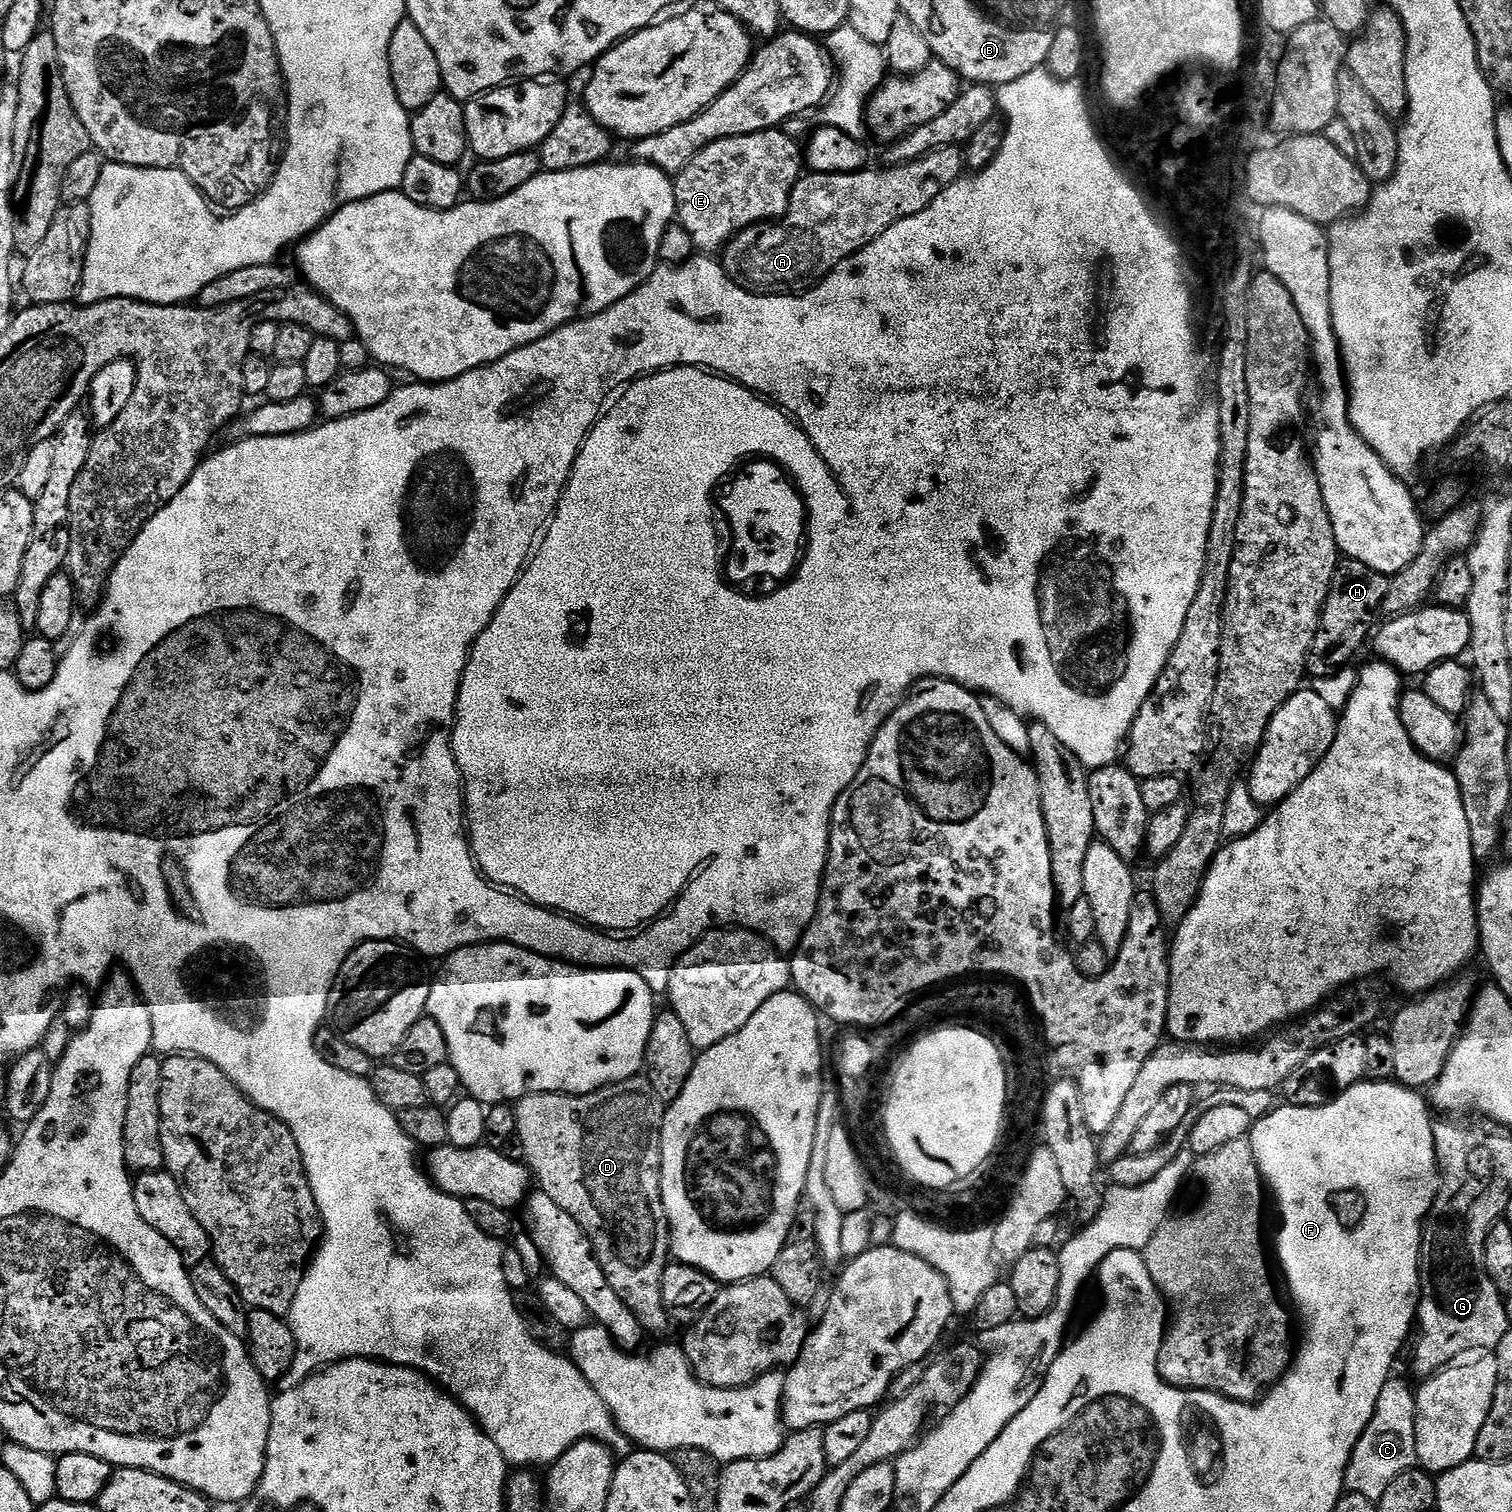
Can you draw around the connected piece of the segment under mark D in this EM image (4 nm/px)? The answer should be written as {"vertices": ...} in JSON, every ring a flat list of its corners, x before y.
{"vertices":[[641,1074,631,1076,629,1080,623,1080,617,1084,611,1084,605,1088,599,1088,597,1092,591,1092,585,1096,566,1096,562,1092,543,1092,533,1096,523,1096,521,1100,515,1101,516,1110,516,1136,522,1140,525,1158,523,1163,528,1165,528,1171,532,1173,532,1179,538,1185,539,1191,550,1194,554,1202,586,1234,586,1238,592,1247,592,1253,602,1266,602,1274,606,1274,606,1282,622,1298,622,1302,635,1314,645,1333,664,1332,670,1327,668,1311,664,1309,662,1302,662,1274,670,1263,670,1241,668,1239,668,1219,664,1213,664,1203,662,1202,662,1190,660,1189,660,1126,662,1123,662,1105,658,1094,654,1094,654,1086,650,1086,648,1077]]}

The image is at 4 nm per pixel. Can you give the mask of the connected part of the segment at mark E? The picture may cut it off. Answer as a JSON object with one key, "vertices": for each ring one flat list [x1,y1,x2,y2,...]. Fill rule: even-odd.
{"vertices":[[768,128,765,132,755,132,754,134,742,134,734,138,722,138,718,142,710,142,706,146,706,150,702,150,698,154,694,154,694,158,690,158,690,162,686,166,686,170,675,173,674,183,676,186,676,220,685,228,690,238,694,238,694,246,704,254,716,254,723,249,724,245,732,240,742,230,746,230,755,224,762,224,765,220,778,220,786,214,786,210,790,207,790,196,794,190,794,186,799,182,802,173,806,168,806,156,802,151,802,144,799,144,792,136,787,136,784,130,780,128]]}

